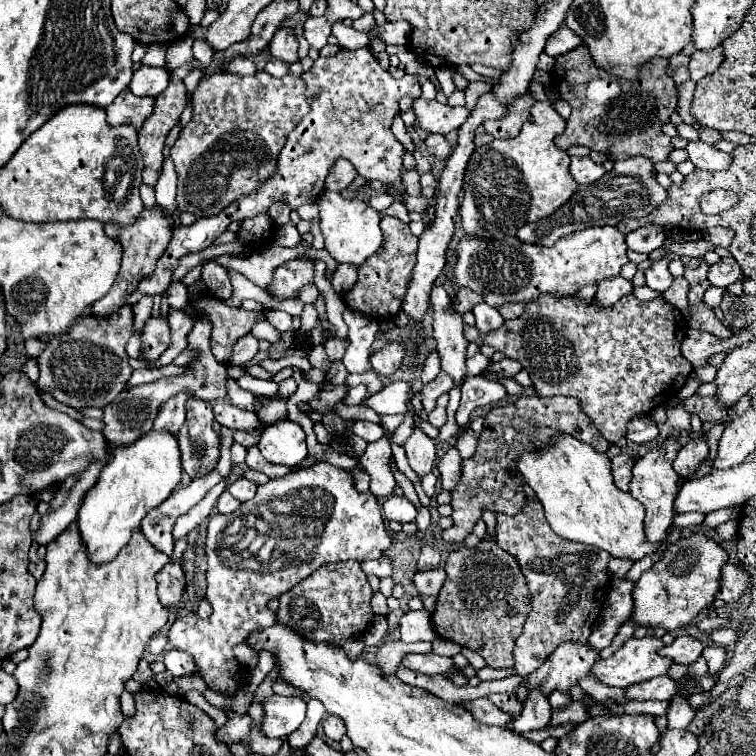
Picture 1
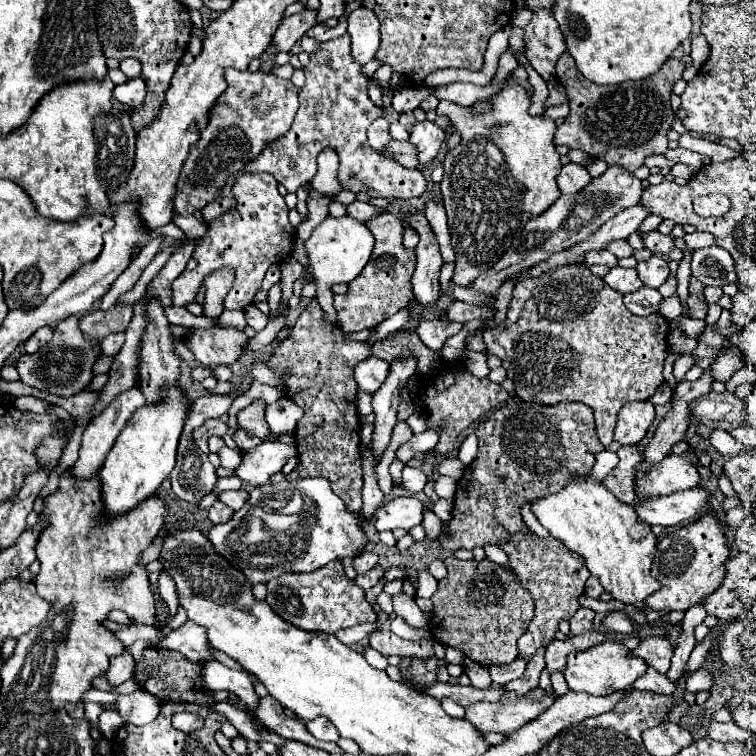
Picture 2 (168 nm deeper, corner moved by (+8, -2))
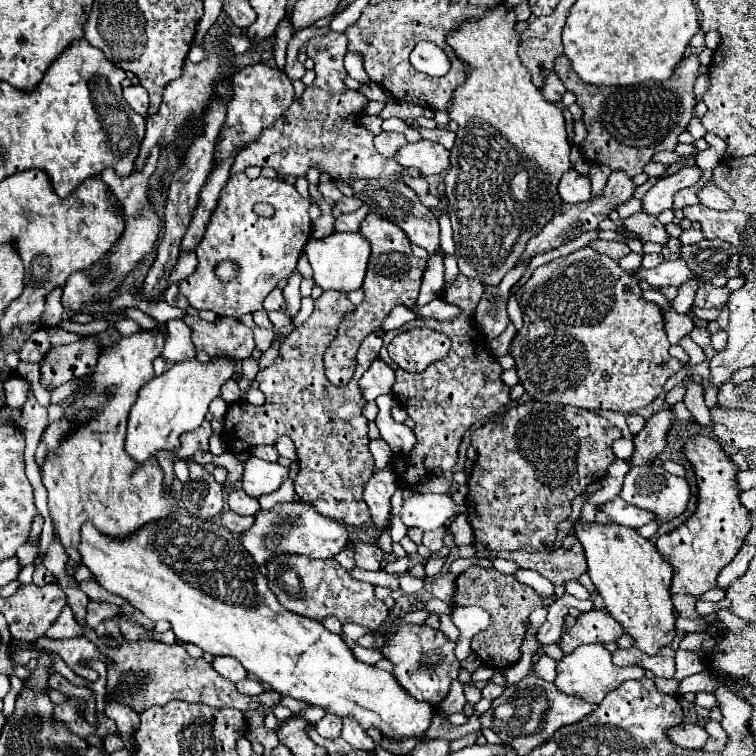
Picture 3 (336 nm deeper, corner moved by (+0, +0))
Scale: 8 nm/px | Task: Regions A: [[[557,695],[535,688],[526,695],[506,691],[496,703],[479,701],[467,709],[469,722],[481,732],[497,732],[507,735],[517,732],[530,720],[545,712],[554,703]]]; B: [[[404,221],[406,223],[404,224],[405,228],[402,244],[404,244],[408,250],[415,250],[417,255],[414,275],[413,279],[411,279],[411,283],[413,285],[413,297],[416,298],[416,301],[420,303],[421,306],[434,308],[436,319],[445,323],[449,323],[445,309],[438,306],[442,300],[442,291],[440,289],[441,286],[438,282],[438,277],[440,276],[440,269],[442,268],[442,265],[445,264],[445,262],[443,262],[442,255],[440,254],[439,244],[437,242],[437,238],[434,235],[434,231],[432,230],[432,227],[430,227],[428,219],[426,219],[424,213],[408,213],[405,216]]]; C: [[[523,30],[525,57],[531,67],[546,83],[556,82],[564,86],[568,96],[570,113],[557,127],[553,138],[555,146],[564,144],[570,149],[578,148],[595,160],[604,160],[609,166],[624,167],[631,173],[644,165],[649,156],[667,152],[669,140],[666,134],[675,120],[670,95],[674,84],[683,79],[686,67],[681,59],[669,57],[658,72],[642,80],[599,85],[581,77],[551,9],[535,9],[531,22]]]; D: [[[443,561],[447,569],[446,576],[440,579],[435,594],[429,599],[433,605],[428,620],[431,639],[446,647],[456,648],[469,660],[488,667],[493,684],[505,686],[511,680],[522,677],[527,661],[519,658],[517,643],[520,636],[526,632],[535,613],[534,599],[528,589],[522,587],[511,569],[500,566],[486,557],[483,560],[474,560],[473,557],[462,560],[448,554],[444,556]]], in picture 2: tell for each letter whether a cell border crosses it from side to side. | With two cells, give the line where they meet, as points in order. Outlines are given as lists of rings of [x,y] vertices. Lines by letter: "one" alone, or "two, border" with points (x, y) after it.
A: one
B: two, border (406, 221), (415, 230), (419, 238), (415, 249)
C: two, border (566, 50), (555, 63), (554, 78), (556, 81)
D: two, border (518, 657), (509, 663), (492, 664), (488, 667)

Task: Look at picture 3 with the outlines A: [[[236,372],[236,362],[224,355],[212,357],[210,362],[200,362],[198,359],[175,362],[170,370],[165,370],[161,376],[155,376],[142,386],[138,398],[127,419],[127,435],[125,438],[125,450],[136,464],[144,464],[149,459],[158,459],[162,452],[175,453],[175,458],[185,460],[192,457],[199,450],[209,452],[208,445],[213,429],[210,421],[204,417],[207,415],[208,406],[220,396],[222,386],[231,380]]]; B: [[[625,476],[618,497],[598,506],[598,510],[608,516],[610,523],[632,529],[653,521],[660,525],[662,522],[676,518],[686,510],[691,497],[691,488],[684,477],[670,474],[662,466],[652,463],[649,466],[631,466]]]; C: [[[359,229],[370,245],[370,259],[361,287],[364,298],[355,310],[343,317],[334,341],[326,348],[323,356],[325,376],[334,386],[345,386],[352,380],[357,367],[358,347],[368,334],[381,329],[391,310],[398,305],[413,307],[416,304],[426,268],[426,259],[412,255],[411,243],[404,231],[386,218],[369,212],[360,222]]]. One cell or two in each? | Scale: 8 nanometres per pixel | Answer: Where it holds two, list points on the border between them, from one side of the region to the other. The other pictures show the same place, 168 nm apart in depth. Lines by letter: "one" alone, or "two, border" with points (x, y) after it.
A: two, border (205, 419), (195, 429), (186, 430), (180, 436), (178, 439), (179, 445), (175, 453)
B: two, border (618, 495), (631, 505), (648, 510), (653, 515), (654, 520)
C: one

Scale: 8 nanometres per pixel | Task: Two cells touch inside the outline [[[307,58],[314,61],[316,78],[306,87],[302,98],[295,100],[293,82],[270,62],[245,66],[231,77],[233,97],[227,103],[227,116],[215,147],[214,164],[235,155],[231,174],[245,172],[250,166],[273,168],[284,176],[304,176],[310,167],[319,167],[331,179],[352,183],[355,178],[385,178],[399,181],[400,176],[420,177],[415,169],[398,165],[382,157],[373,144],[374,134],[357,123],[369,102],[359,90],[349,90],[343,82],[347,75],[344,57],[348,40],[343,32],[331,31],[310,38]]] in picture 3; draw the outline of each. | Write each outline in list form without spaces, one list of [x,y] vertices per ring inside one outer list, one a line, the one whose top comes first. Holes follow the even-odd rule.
[[[331,31],[324,36],[310,38],[306,45],[307,58],[314,61],[316,78],[306,87],[302,98],[290,104],[285,114],[272,126],[262,130],[258,138],[250,141],[235,155],[231,174],[245,172],[250,166],[273,168],[284,176],[304,176],[310,167],[319,167],[331,179],[342,179],[352,183],[355,178],[385,178],[399,181],[400,176],[420,177],[415,169],[398,165],[394,159],[382,157],[373,144],[374,134],[357,123],[360,114],[365,113],[369,102],[359,90],[349,90],[343,82],[347,75],[344,57],[348,40],[343,32]]]
[[[262,59],[258,64],[245,66],[240,71],[235,71],[231,77],[233,97],[227,103],[227,116],[215,147],[214,164],[221,159],[237,155],[250,141],[258,138],[262,130],[272,126],[292,104],[295,99],[293,82],[270,62]]]

